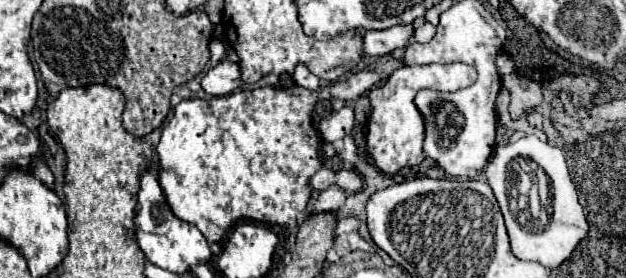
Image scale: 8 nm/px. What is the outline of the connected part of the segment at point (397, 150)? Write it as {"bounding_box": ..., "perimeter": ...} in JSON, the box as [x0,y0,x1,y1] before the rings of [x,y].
{"bounding_box":[366,64,476,174],"perimeter":[[[430,64],[430,66],[402,66],[394,70],[382,86],[374,86],[368,94],[370,104],[372,104],[372,114],[368,122],[366,148],[376,168],[386,174],[396,174],[404,166],[416,166],[424,160],[424,154],[422,154],[424,126],[422,126],[422,116],[418,114],[418,108],[414,106],[414,94],[420,88],[454,92],[454,90],[472,86],[474,82],[476,82],[474,66]]]}

